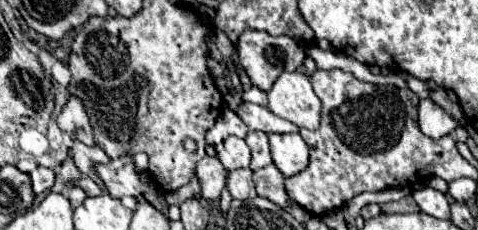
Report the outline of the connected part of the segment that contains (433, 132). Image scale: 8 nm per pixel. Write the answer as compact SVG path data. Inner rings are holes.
M421 100L419 102L419 128L425 136L439 140L447 134L451 134L459 124L433 100Z

